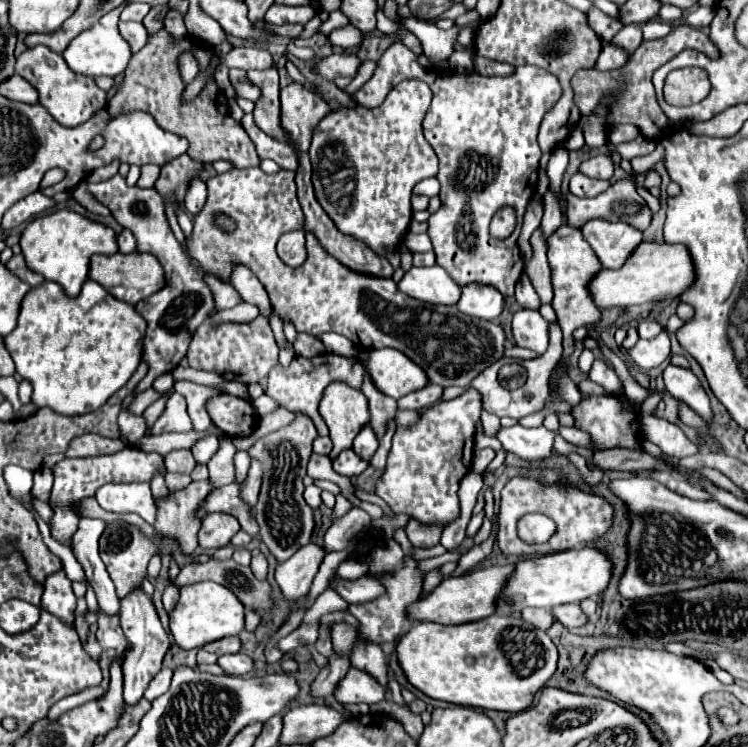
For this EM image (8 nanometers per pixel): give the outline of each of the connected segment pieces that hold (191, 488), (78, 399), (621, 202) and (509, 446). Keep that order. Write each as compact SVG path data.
M192 481L184 491L158 499L158 517L154 529L160 537L178 539L178 549L192 555L198 547L200 519L194 519L202 499L210 493L210 481Z
M88 279L78 297L68 297L58 283L46 281L24 297L18 325L4 337L4 341L16 363L16 373L32 383L32 401L38 407L50 407L60 415L86 415L102 407L138 369L142 361L144 333L146 321L142 321L136 307L110 297L96 281Z
M618 179L602 195L592 197L592 199L582 199L582 197L576 197L572 193L568 193L566 199L568 199L568 225L576 227L576 229L580 229L590 219L606 219L606 221L612 221L612 223L624 221L624 223L644 231L652 221L652 211L646 205L646 201L638 195L632 179Z
M514 425L514 427L500 427L494 437L502 443L506 451L512 451L526 461L534 461L550 455L556 433L548 431L546 427L526 429L522 425Z

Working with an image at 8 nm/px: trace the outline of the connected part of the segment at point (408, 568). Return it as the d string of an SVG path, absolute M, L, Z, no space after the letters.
M406 557L404 567L388 577L382 577L382 583L386 587L386 593L370 603L364 605L350 605L348 611L360 621L360 635L372 643L386 643L386 641L396 641L396 637L402 633L402 627L406 627L406 607L418 599L422 591L422 575L418 571L418 561Z

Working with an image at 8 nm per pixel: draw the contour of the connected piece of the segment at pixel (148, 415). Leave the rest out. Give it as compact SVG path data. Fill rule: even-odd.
M169 395L163 396L162 398L155 401L152 405L150 405L146 409L146 411L144 411L143 417L146 419L146 424L147 424L145 436L149 436L150 427L162 414L163 410L165 409L165 405L168 398L169 398Z

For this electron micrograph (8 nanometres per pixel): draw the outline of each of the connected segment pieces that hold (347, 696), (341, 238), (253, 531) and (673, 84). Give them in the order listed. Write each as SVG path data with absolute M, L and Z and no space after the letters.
M350 667L346 677L340 681L338 689L334 691L336 701L340 703L380 703L388 695L388 687L380 685L372 675L366 671Z
M302 153L300 155L300 167L296 171L296 185L298 185L298 201L300 201L302 211L304 211L304 217L306 217L306 229L304 231L310 231L318 239L318 243L322 243L322 247L326 247L328 255L332 255L336 261L340 261L342 265L350 267L352 271L362 273L362 275L374 275L374 277L392 277L394 269L392 269L392 265L388 263L386 257L374 255L364 243L360 243L360 241L356 241L356 239L352 239L348 235L342 235L334 227L334 223L328 219L328 215L324 213L324 209L320 207L320 203L314 197L314 189L312 189L310 175L312 175L312 167L310 167L308 153Z
M230 483L226 487L222 487L222 489L212 491L208 495L204 507L198 509L198 517L204 517L206 513L214 513L214 511L234 515L240 521L242 531L246 531L250 537L258 537L258 523L254 521L252 507L246 507L246 503L242 503L238 483Z
M690 67L672 71L666 77L664 99L670 105L694 105L710 93L710 81L704 69Z

